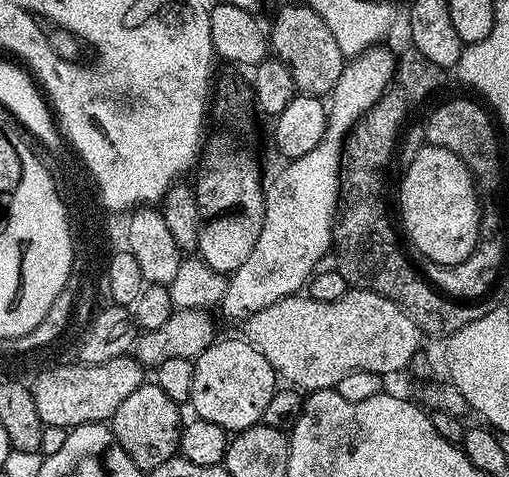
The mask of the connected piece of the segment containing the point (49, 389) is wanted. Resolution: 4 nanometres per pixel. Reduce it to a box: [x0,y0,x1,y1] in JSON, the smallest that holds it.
[37,356,144,428]

